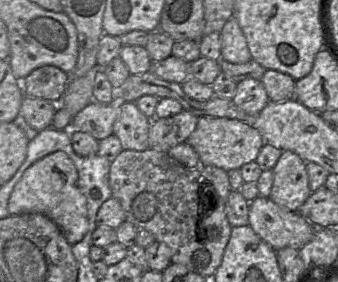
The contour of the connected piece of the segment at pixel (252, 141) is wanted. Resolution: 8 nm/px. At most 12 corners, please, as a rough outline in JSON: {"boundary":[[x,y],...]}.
{"boundary":[[199,116],[186,142],[200,166],[226,172],[265,144],[252,122]]}

